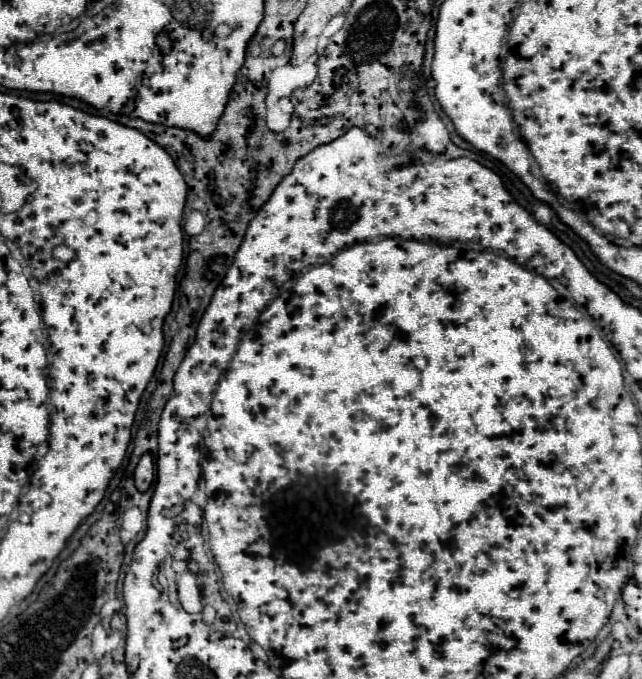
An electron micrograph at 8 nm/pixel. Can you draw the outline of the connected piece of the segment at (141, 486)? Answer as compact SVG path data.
M142 455L136 471L134 471L134 481L140 493L146 493L154 481L154 463L150 455Z

